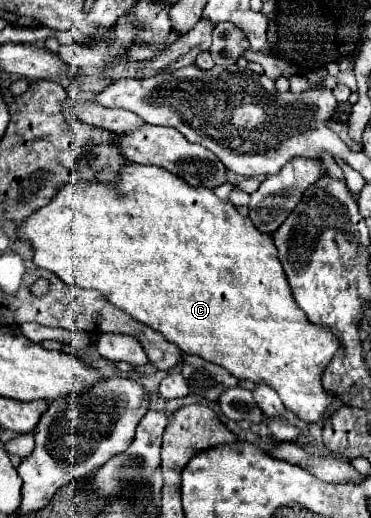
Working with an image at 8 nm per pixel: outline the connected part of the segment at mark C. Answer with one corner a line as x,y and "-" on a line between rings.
129,164
121,170
117,186
67,184
47,206
21,224
19,238
33,244
33,262
39,268
59,274
71,286
99,290
131,318
177,344
181,352
219,364
239,380
269,384
303,422
319,422
337,400
333,392
325,392
321,376
341,348
339,340
329,334
327,326
309,322
293,300
273,238
259,232
247,216
241,216
231,202
219,200
211,190
193,188
159,166

